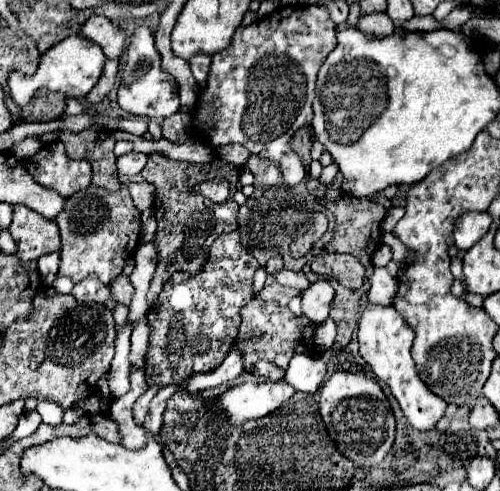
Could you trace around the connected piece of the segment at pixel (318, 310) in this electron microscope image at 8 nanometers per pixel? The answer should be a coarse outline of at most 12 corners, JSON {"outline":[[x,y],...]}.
{"outline":[[317,280],[303,292],[303,314],[321,324],[329,317],[333,288]]}

